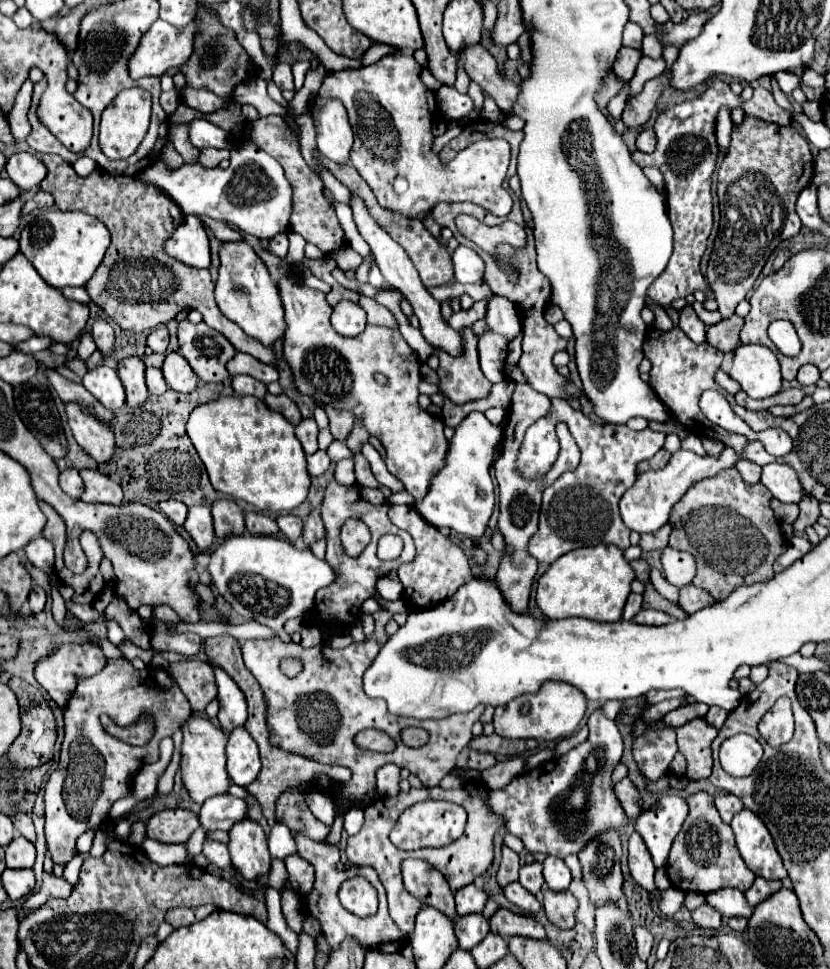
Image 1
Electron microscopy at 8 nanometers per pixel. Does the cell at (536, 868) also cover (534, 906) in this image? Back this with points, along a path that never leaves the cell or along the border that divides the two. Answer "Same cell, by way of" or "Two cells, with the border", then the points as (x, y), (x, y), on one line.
Two cells, with the border (519, 882), (524, 886), (524, 889), (527, 889), (528, 891), (530, 891), (530, 893), (533, 893), (535, 896), (540, 897)

